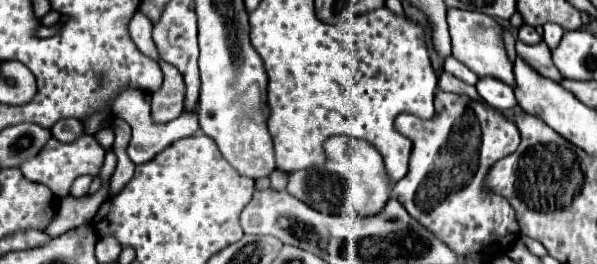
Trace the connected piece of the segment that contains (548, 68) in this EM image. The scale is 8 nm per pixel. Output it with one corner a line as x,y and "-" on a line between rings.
516,41
516,51
520,57
528,59
528,63
532,63
532,67
536,67
536,71
540,71
544,77
550,77
554,81
562,81
562,73
556,69
554,61
552,61
552,53
546,47
546,43
538,43
538,45
524,45
522,41

